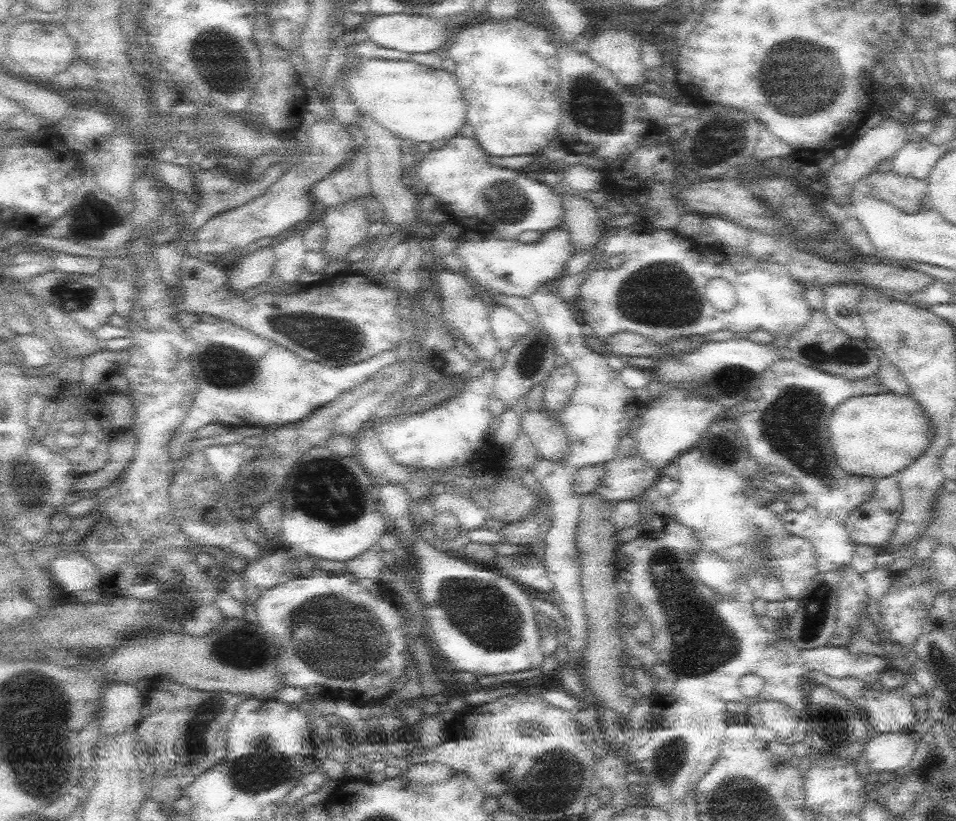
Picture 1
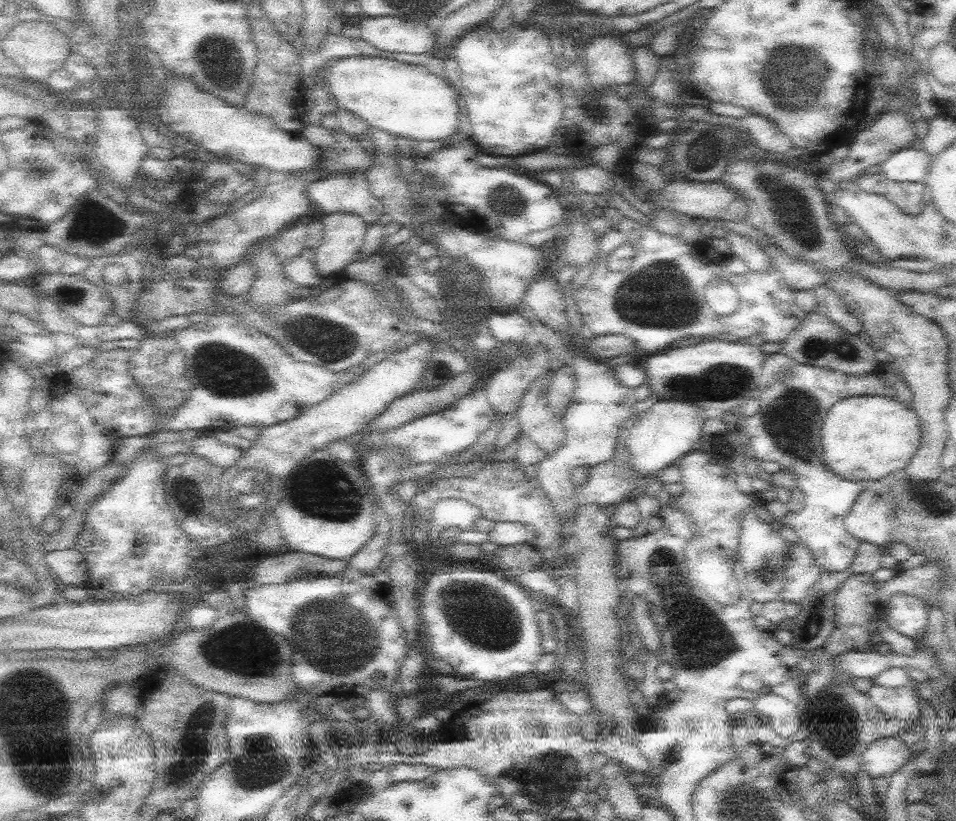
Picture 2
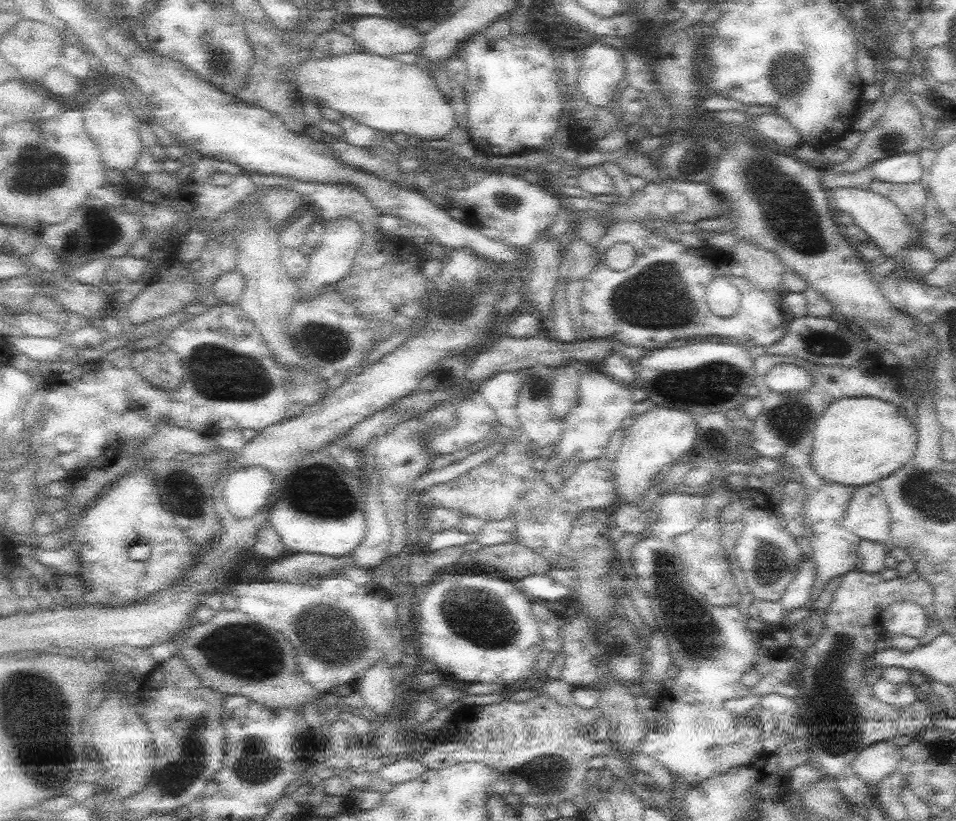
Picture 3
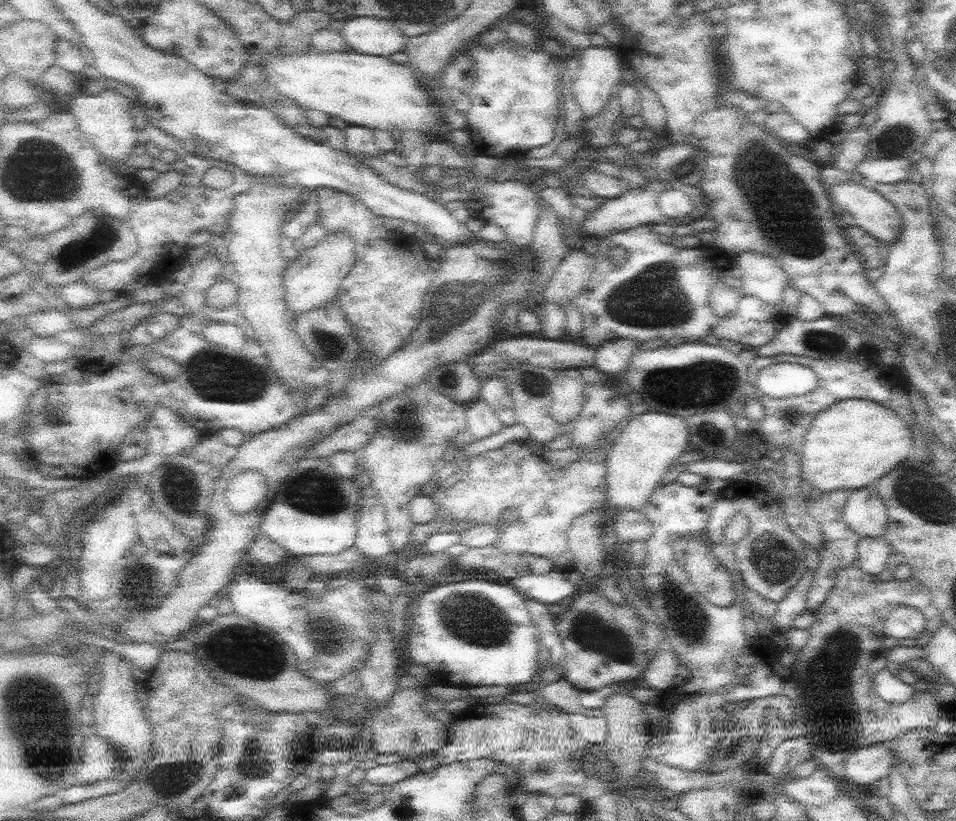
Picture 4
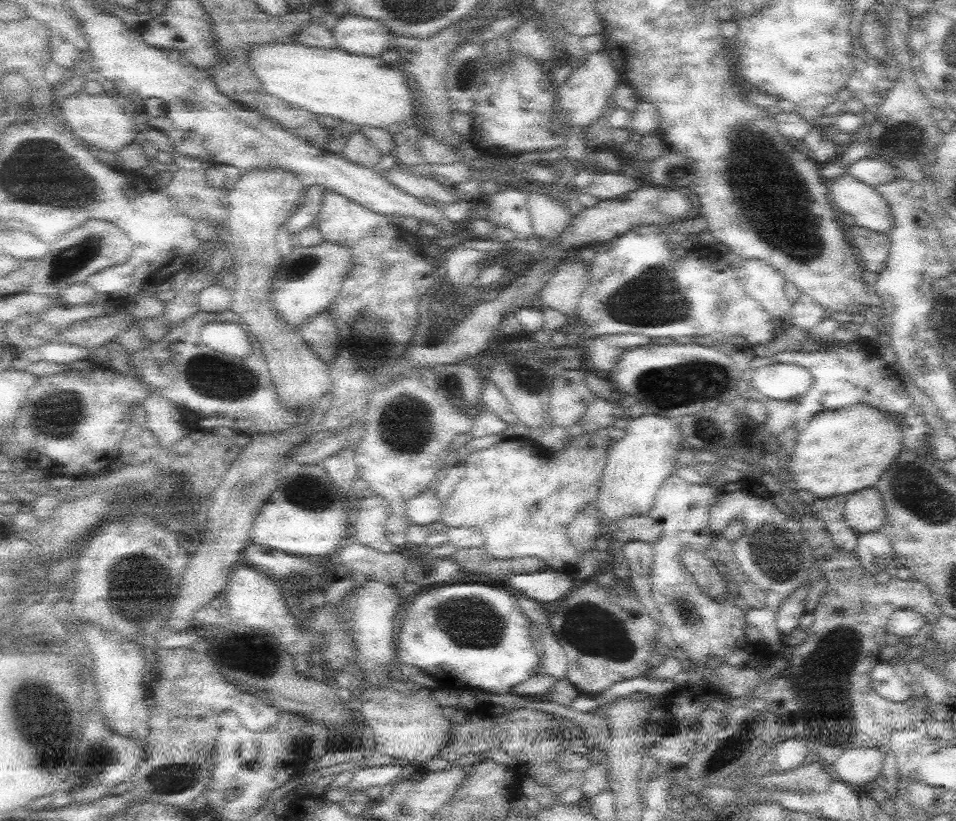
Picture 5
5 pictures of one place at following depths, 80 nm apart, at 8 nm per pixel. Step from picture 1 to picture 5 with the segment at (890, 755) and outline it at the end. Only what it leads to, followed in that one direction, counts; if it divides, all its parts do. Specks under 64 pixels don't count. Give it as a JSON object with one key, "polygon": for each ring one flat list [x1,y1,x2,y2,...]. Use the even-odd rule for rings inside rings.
{"polygon":[[881,747,845,750,835,762,836,776,859,789,870,787,882,772,886,754]]}

